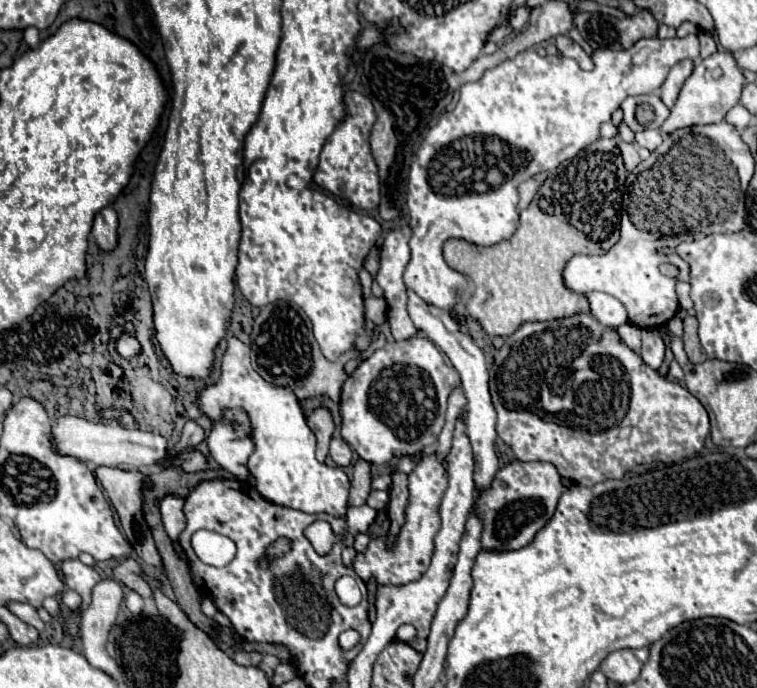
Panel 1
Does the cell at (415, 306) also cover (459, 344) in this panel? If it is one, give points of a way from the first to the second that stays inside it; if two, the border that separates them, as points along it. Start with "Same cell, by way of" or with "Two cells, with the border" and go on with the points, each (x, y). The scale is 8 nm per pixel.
Same cell, by way of (436, 331)

